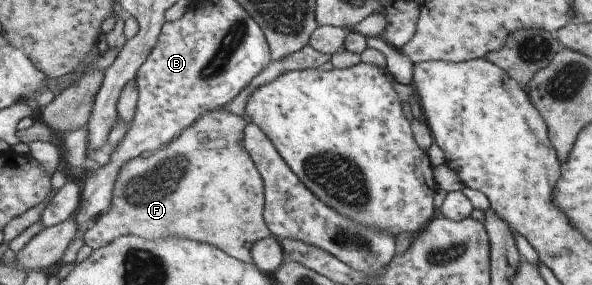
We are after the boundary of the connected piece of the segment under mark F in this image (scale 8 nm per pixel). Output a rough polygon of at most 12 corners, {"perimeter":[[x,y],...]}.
{"perimeter":[[203,114],[129,160],[85,236],[191,236],[242,262],[271,237],[247,122]]}

